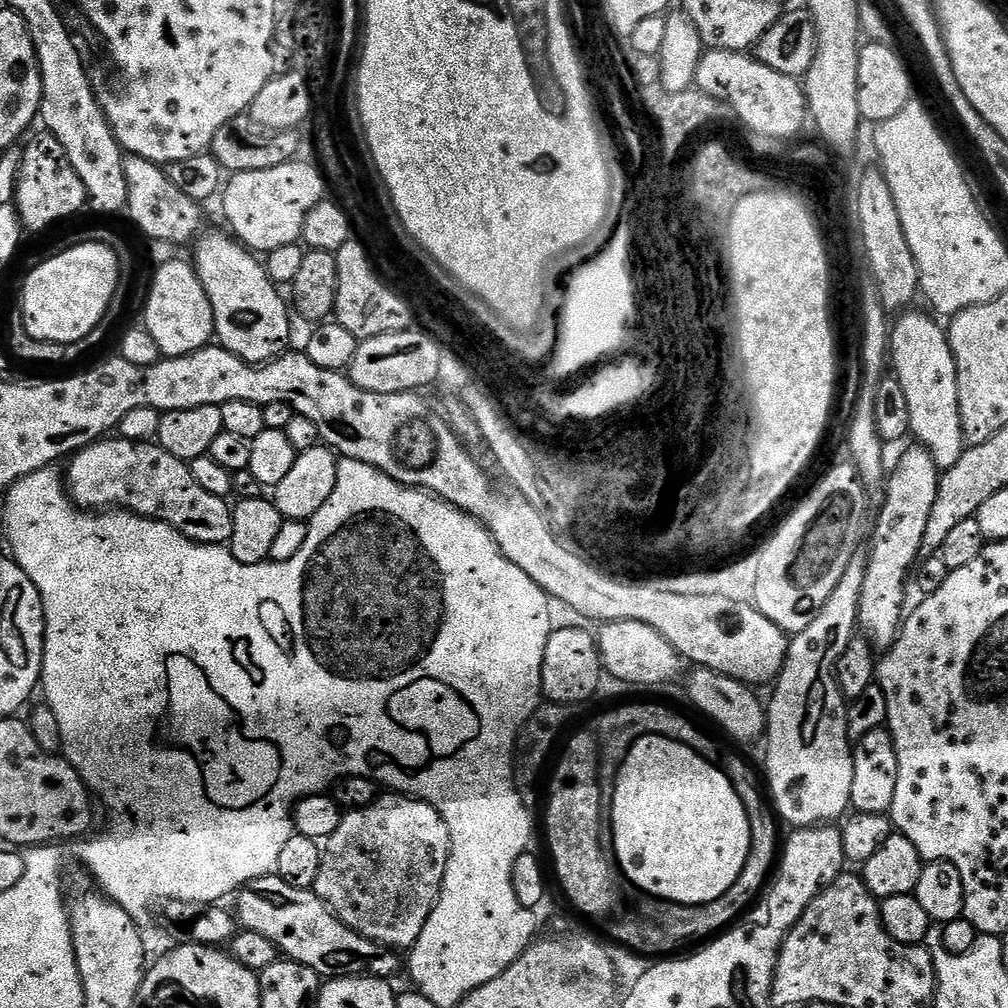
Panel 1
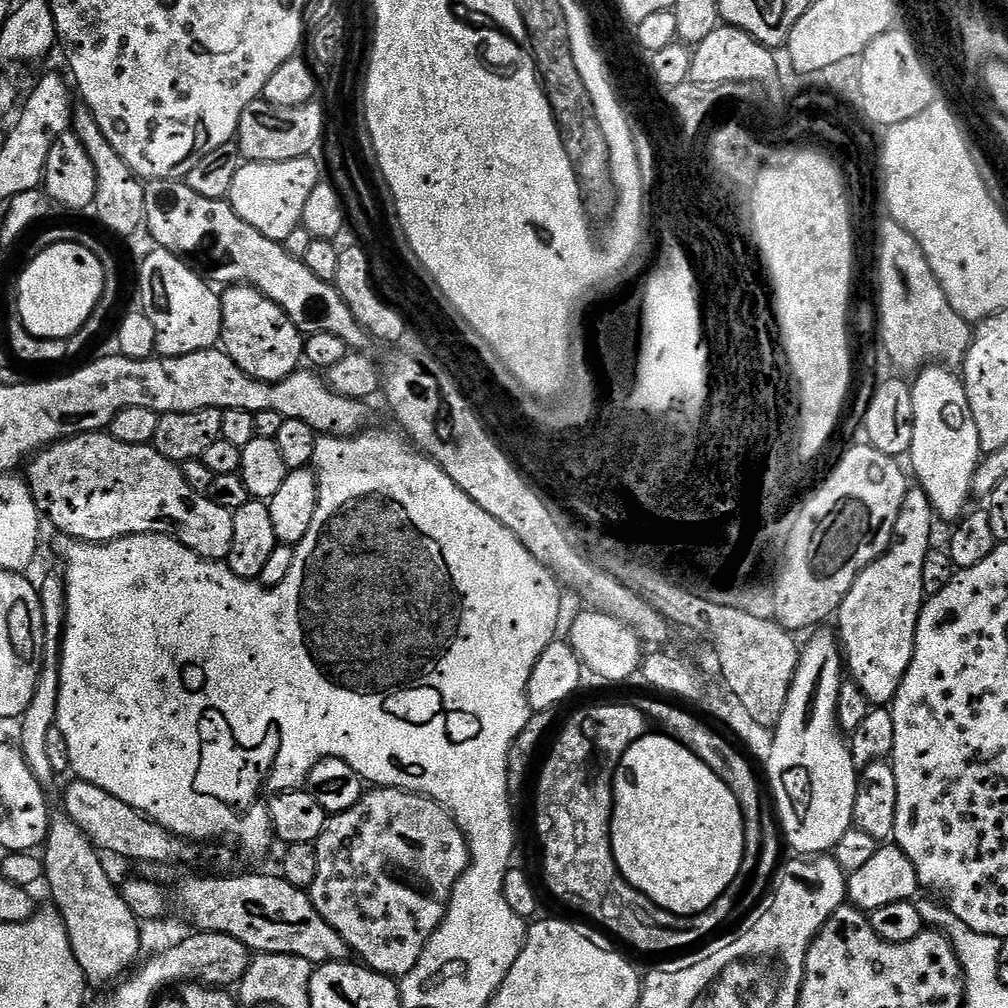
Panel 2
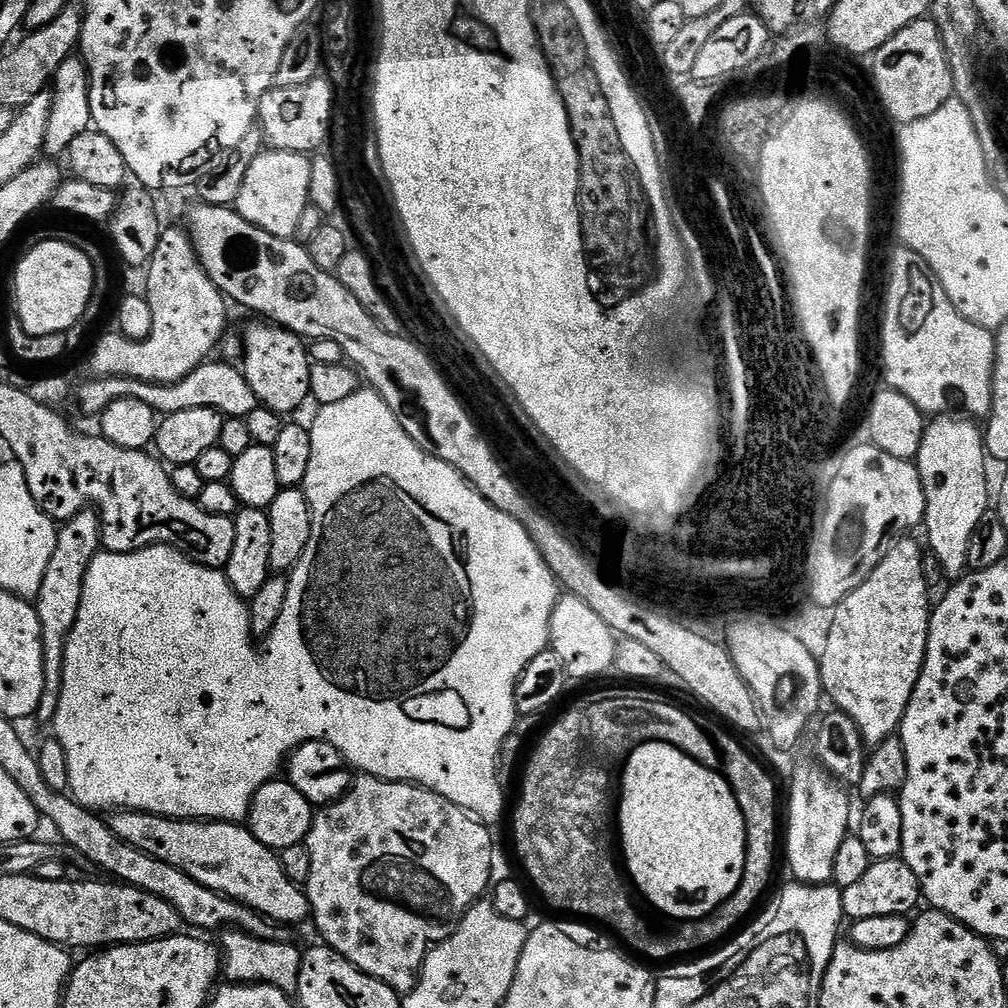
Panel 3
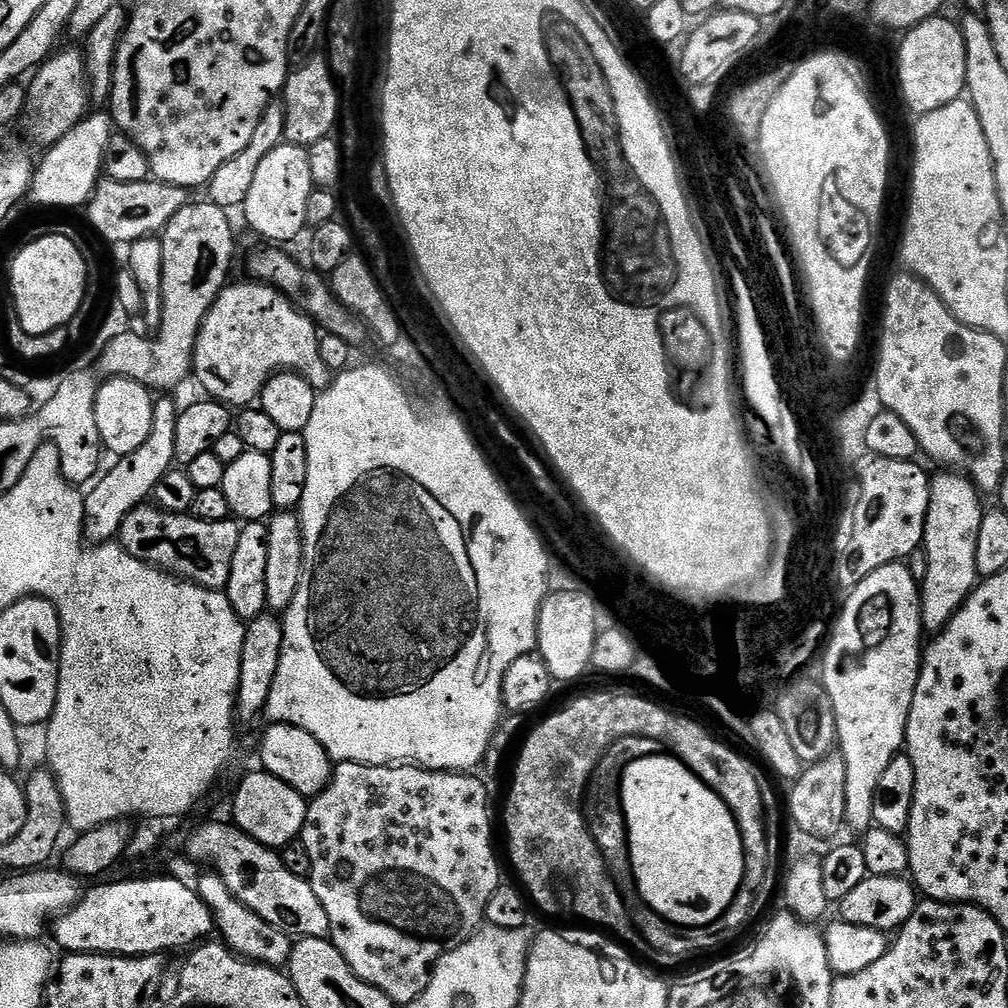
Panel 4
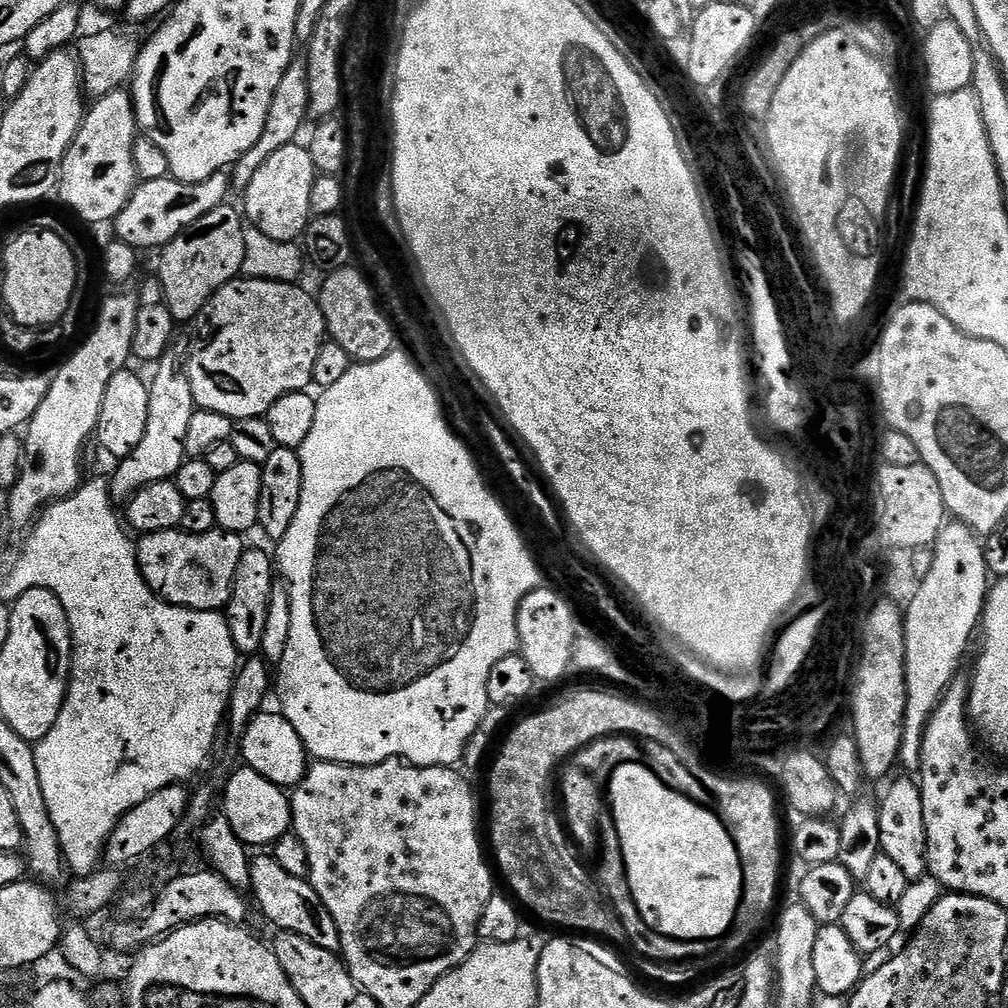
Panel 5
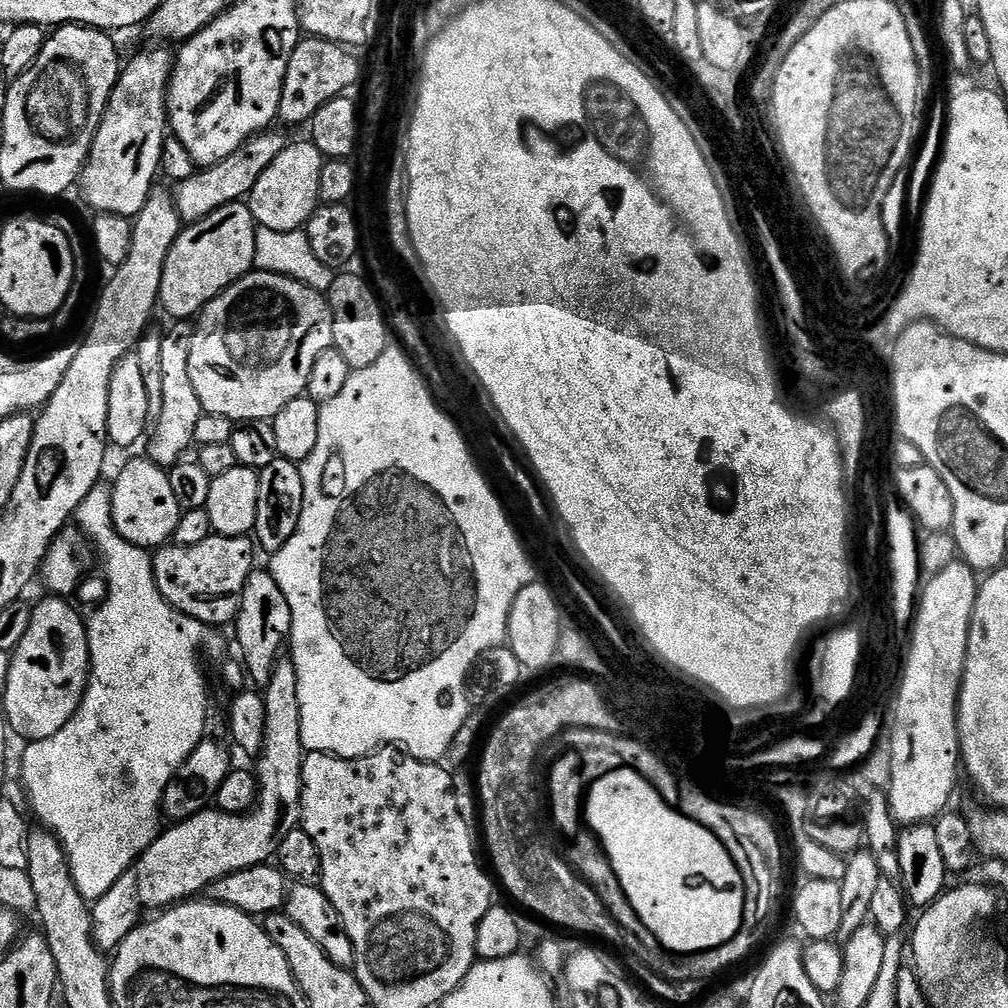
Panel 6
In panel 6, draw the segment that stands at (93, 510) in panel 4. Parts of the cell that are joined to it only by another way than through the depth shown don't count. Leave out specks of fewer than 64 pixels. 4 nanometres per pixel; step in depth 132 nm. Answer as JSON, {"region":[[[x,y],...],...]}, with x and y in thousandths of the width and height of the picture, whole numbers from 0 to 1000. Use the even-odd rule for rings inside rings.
{"region":[[[175,319],[168,329],[162,330],[161,341],[161,372],[162,372],[162,402],[161,411],[154,424],[150,426],[146,438],[146,455],[158,460],[166,466],[172,460],[180,459],[187,448],[187,443],[192,440],[192,426],[196,424],[196,415],[203,412],[202,404],[198,402],[196,387],[192,387],[192,379],[188,379],[188,343],[190,342],[191,322],[187,319]]]}

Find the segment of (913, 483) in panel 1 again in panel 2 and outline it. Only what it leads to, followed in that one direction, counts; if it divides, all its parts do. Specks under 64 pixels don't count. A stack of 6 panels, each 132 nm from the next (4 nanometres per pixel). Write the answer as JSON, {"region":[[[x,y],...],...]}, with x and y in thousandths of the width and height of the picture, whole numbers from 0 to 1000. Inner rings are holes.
{"region":[[[912,482],[902,483],[889,531],[881,547],[849,570],[847,581],[833,599],[831,634],[840,670],[859,688],[862,699],[881,700],[899,673],[907,649],[909,622],[919,598],[917,559],[925,540],[925,499]]]}

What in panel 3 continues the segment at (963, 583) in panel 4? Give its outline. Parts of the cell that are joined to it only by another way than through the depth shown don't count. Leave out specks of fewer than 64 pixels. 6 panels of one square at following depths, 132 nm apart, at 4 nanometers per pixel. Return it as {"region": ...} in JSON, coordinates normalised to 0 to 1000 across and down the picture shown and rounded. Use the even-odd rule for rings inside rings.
{"region":[[[933,411],[928,414],[929,417],[920,422],[917,426],[917,434],[915,435],[915,442],[911,446],[908,454],[909,465],[915,474],[915,486],[919,494],[919,506],[917,507],[916,527],[921,527],[921,540],[925,543],[925,548],[929,551],[929,556],[933,559],[933,563],[938,570],[943,573],[951,573],[957,570],[960,555],[958,554],[958,546],[962,546],[962,530],[966,530],[966,522],[970,522],[970,518],[974,515],[974,510],[978,510],[982,506],[982,496],[980,500],[980,468],[976,465],[976,456],[978,457],[978,449],[976,447],[976,434],[971,424],[967,425],[963,416],[957,415],[952,411]]]}

